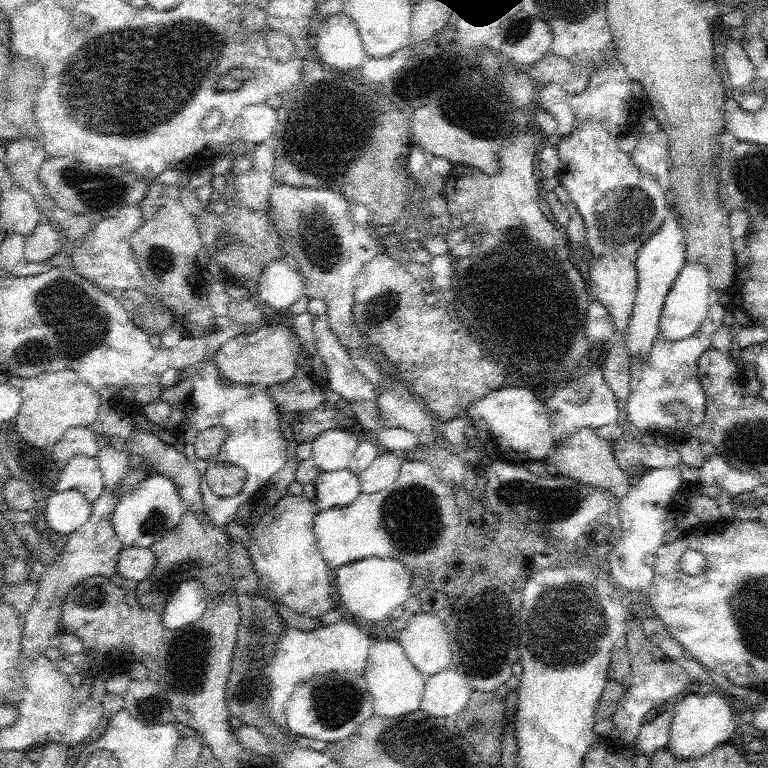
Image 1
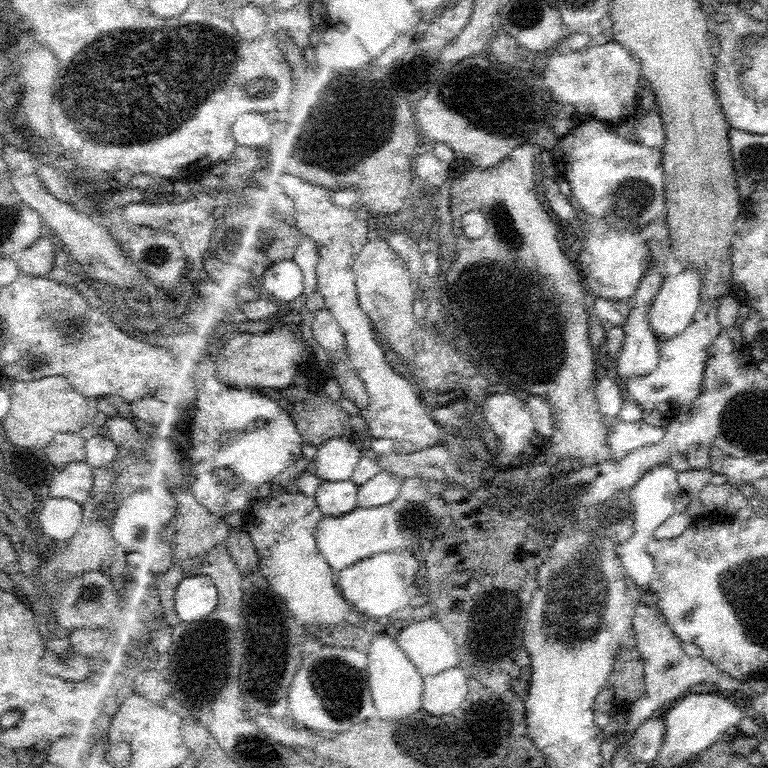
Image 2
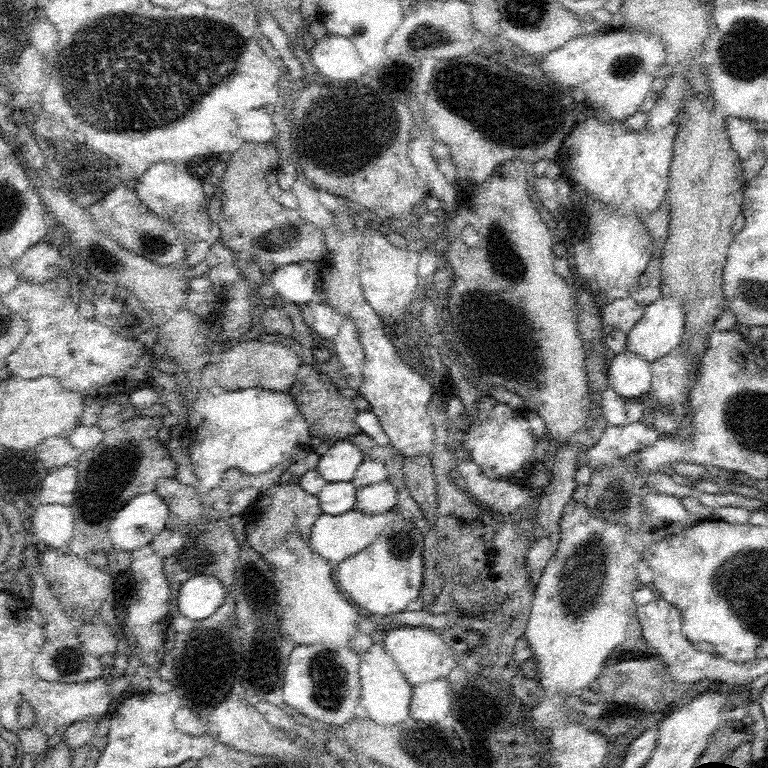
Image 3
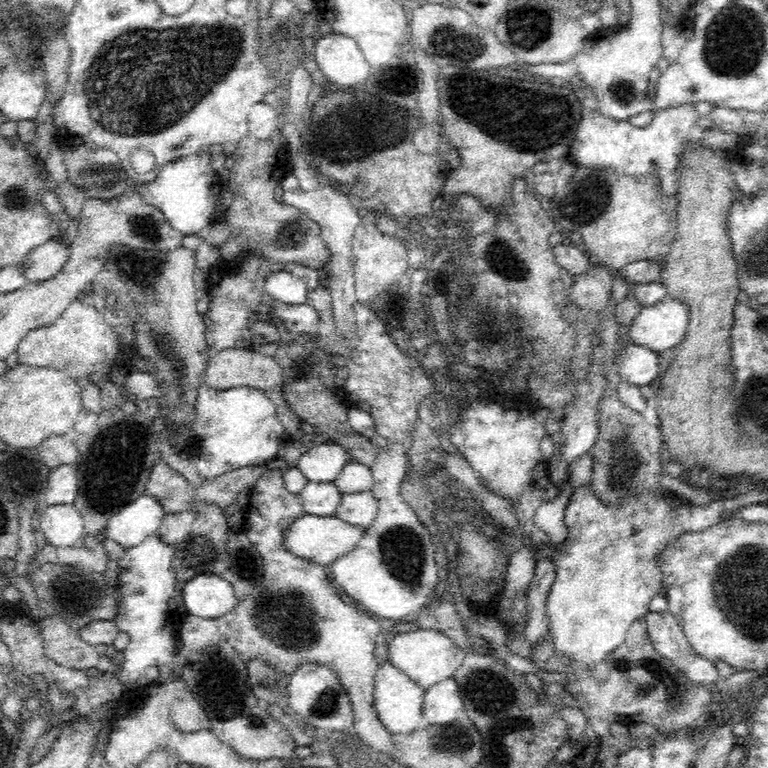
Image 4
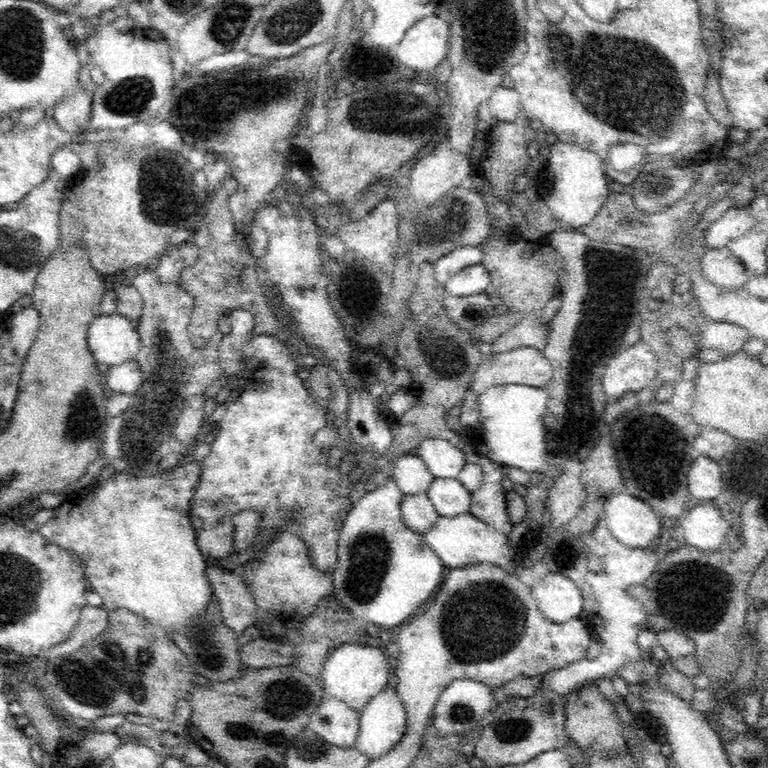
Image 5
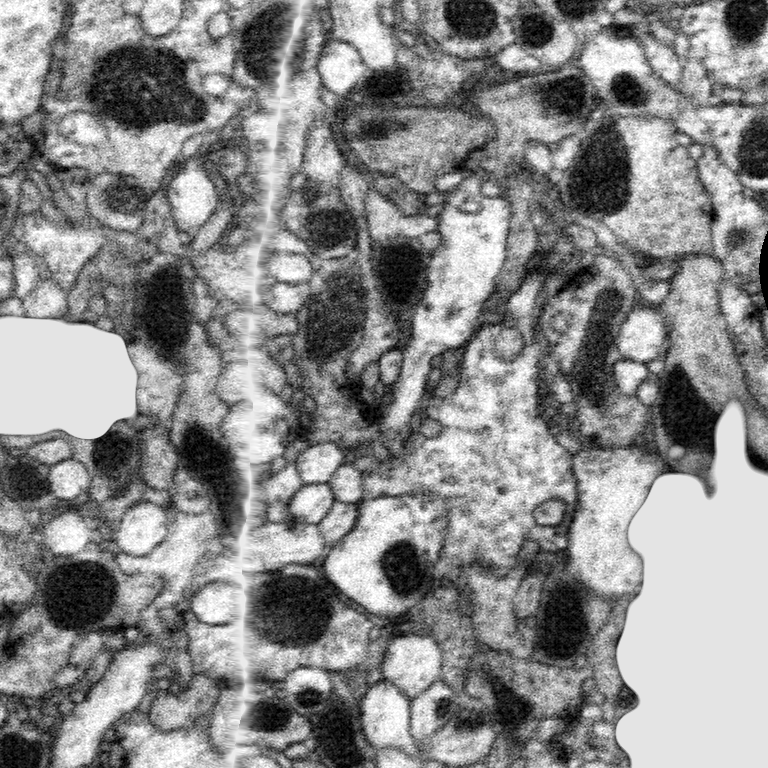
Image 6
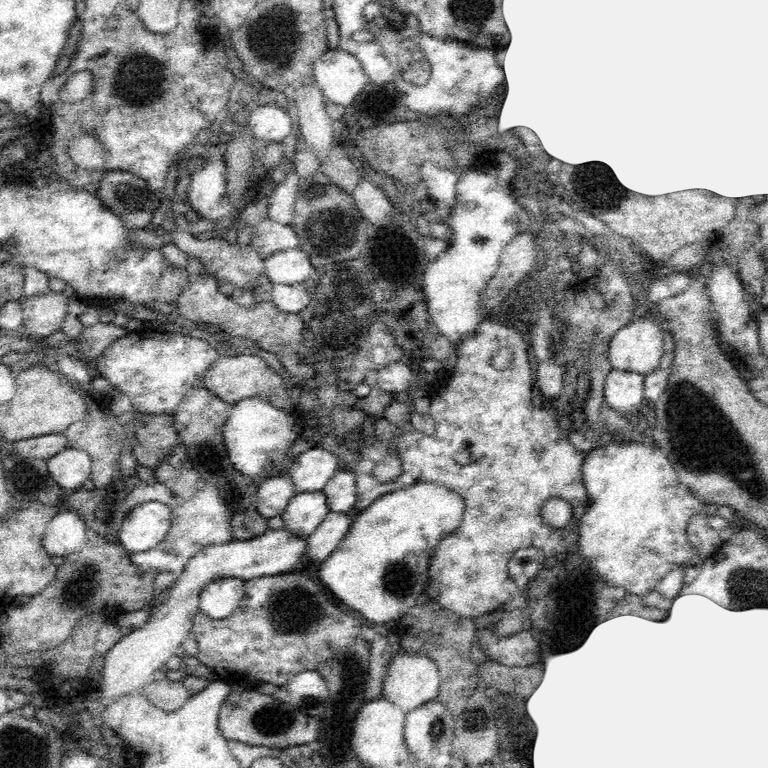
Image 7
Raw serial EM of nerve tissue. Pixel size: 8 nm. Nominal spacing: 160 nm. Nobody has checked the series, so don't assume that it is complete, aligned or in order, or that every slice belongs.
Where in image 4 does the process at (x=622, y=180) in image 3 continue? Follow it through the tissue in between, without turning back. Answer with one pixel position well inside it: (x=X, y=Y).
(x=660, y=149)

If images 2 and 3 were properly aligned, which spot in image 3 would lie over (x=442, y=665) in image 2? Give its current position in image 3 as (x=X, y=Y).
(x=435, y=670)

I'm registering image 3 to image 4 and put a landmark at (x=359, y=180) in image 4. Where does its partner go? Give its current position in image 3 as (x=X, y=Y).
(x=362, y=179)

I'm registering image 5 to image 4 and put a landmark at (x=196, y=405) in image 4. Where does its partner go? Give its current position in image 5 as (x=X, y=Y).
(x=564, y=401)

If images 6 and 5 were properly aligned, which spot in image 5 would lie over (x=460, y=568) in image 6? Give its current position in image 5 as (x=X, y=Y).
(x=308, y=577)

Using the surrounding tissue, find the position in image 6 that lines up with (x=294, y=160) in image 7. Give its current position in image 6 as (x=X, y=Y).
(x=293, y=154)

